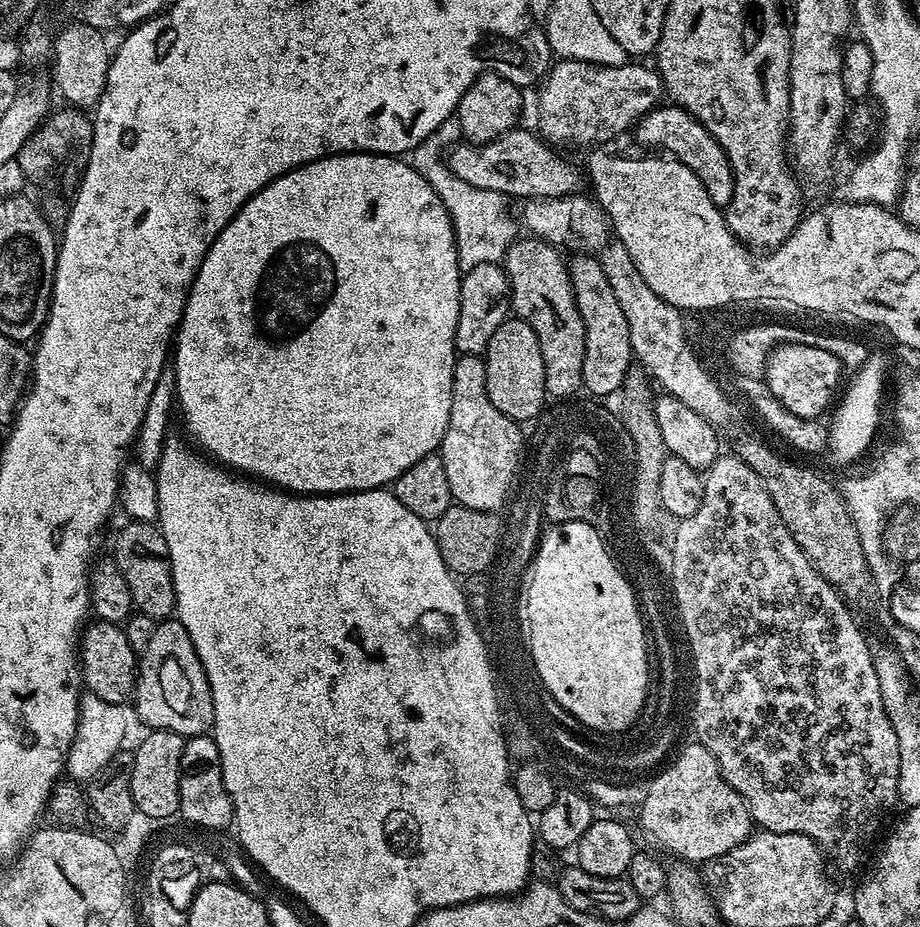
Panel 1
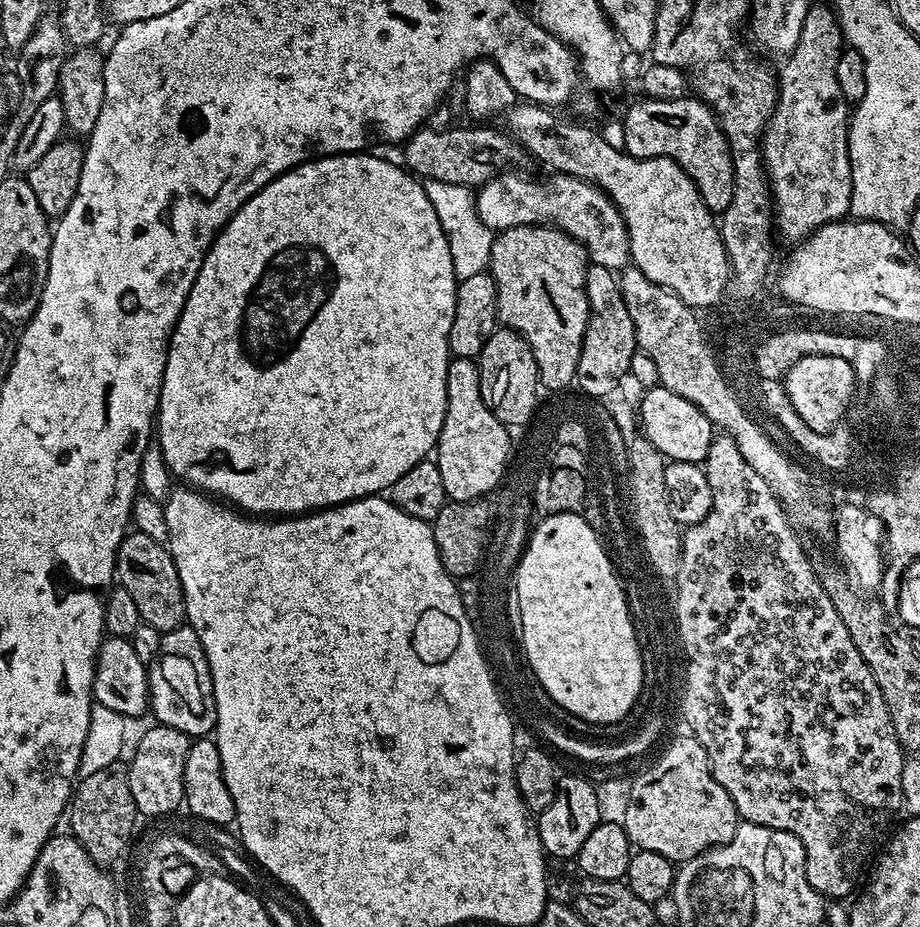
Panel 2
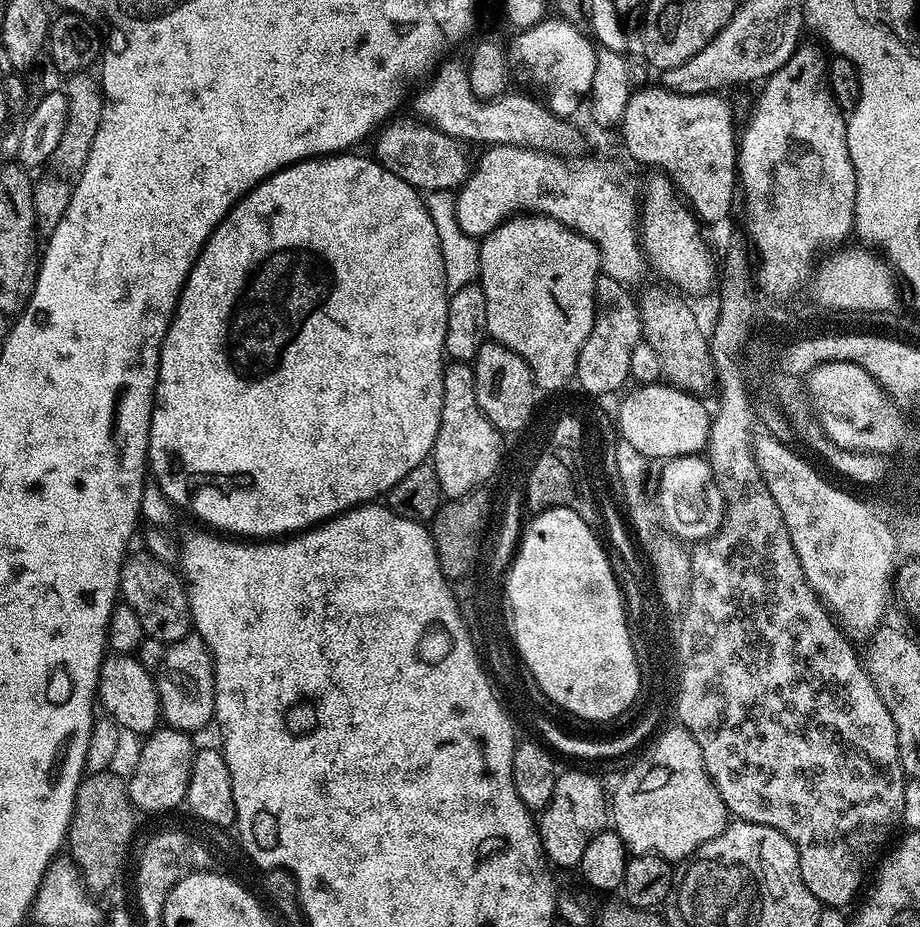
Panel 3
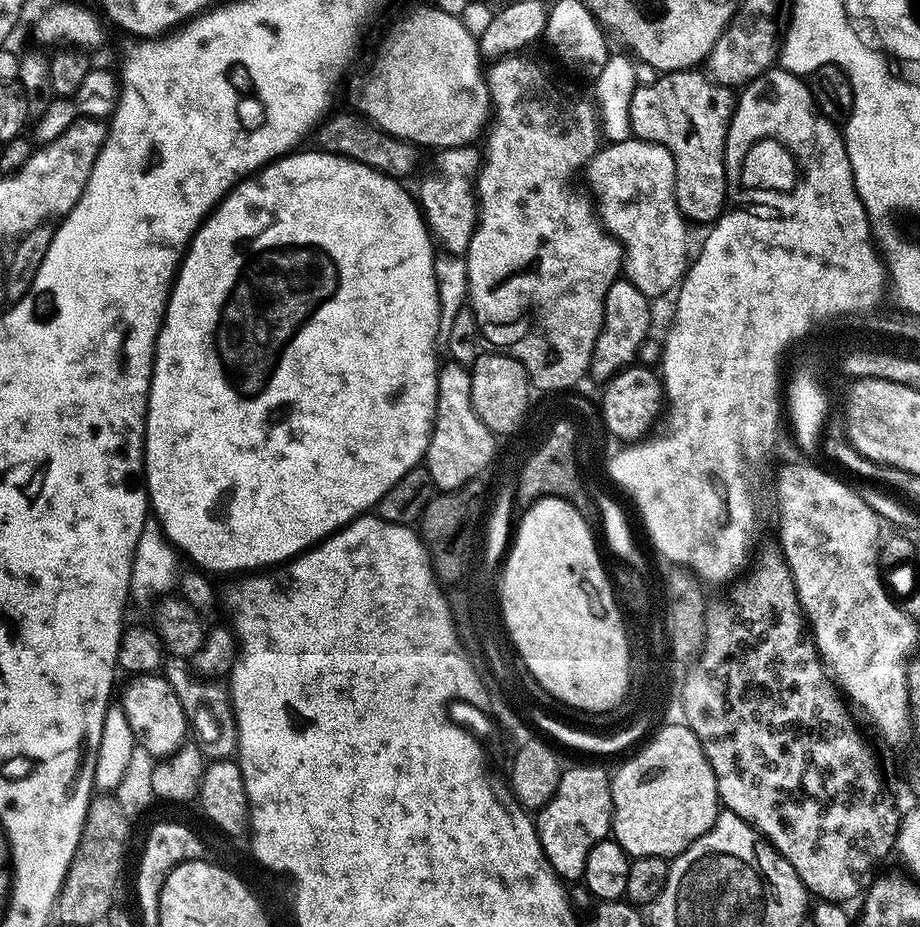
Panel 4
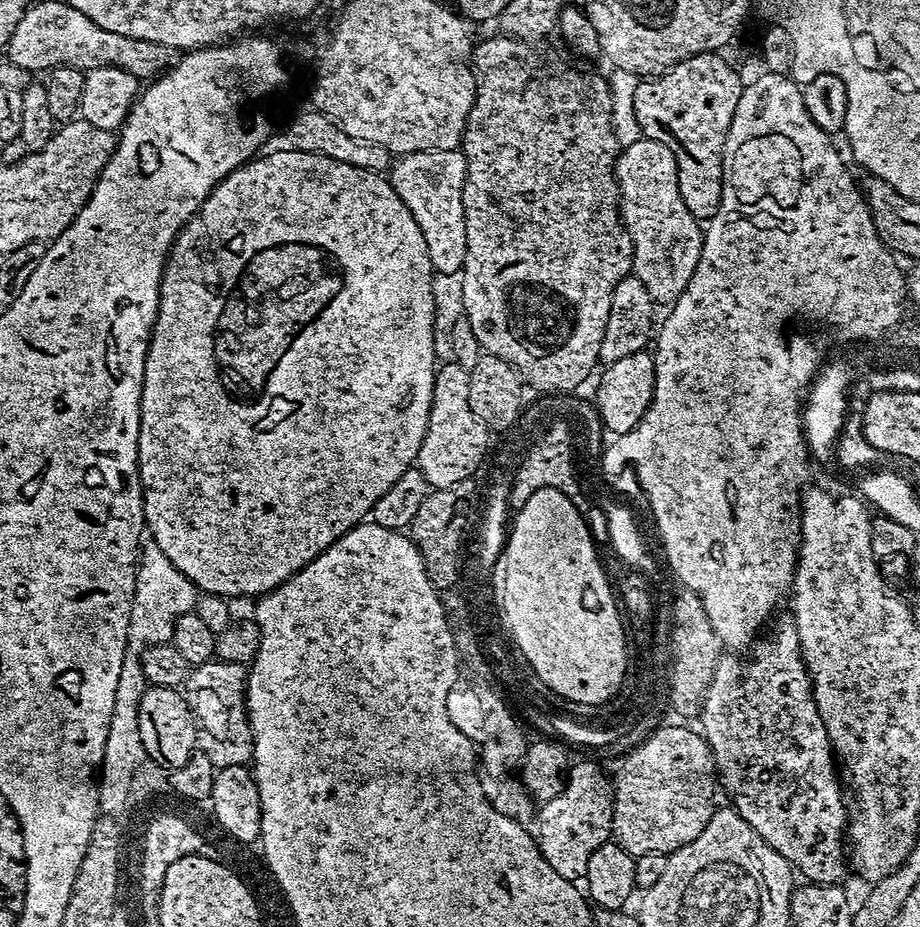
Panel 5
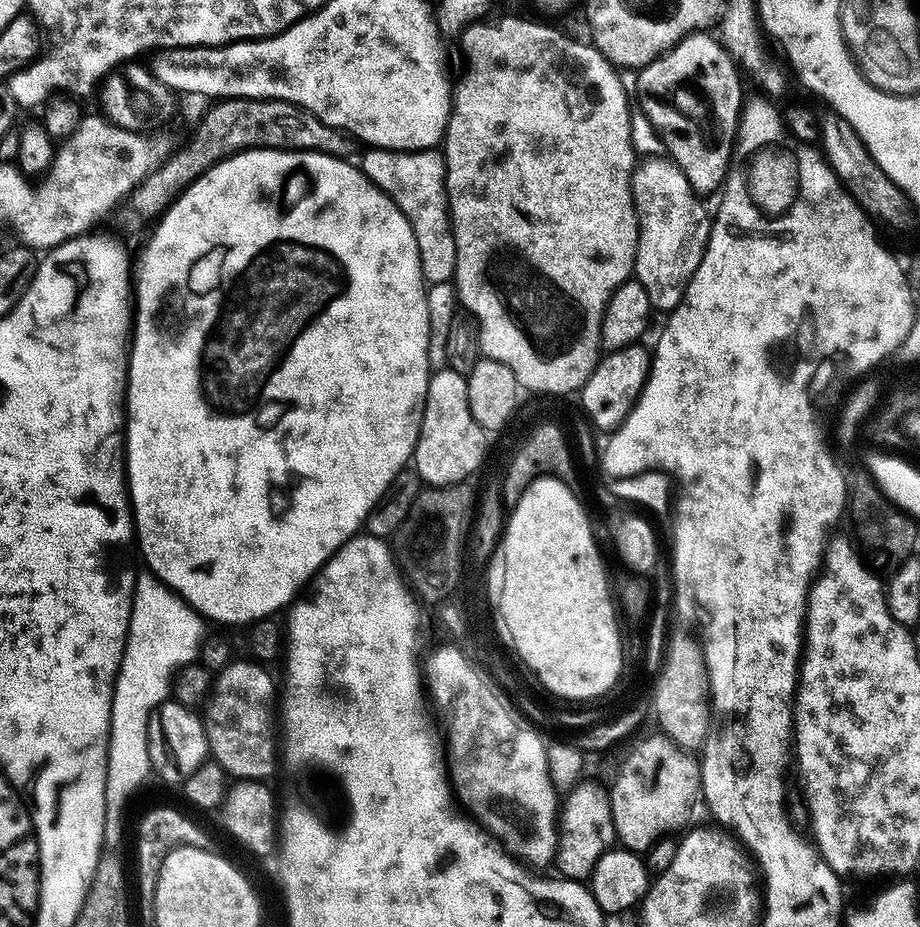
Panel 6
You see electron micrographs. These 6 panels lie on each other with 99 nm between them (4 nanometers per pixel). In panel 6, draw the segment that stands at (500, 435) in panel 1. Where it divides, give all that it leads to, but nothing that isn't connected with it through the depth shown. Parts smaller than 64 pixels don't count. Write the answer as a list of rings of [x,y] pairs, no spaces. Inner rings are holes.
[[[450,367],[433,371],[428,377],[426,406],[414,453],[416,475],[425,485],[449,486],[456,483],[456,476],[464,476],[480,464],[480,452],[484,452],[484,436],[480,436],[480,428],[470,414],[468,378]]]

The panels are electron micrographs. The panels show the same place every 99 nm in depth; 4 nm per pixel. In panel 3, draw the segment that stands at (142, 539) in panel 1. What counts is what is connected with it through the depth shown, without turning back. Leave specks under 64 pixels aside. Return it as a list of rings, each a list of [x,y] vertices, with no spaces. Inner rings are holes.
[[[147,554],[134,556],[125,559],[120,571],[120,596],[123,603],[129,604],[138,614],[138,622],[142,622],[145,637],[157,639],[167,646],[177,644],[193,631],[185,581],[175,567],[163,564]]]

